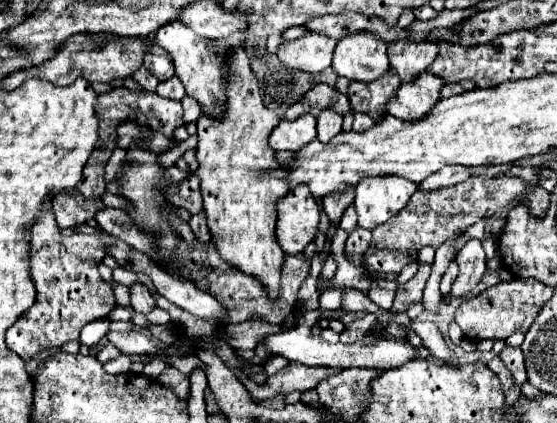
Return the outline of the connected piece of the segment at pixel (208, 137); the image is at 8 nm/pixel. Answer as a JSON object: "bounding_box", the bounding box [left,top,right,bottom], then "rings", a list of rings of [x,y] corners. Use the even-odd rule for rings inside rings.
{"bounding_box":[195,48,287,300],"rings":[[[243,48],[233,50],[233,76],[227,84],[225,118],[209,120],[201,114],[197,122],[197,164],[195,176],[201,182],[207,226],[219,256],[243,274],[255,276],[271,300],[279,298],[279,280],[283,268],[283,252],[275,240],[277,202],[287,194],[287,184],[273,178],[267,170],[277,168],[273,150],[267,144],[271,130],[279,124],[279,116],[261,102],[257,78],[249,68]]]}

